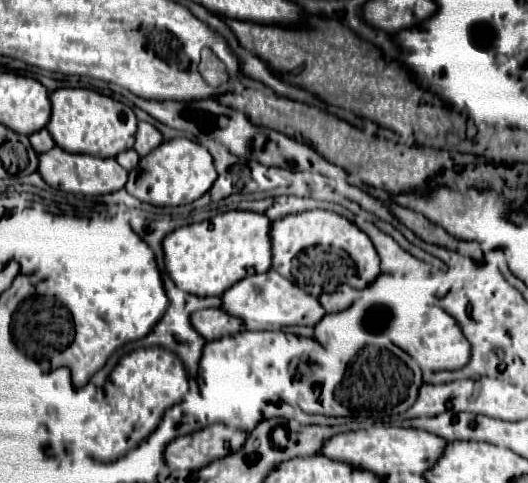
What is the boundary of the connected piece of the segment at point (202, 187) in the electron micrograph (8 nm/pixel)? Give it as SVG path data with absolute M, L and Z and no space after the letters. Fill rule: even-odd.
M178 137L160 143L150 155L142 157L138 167L130 171L124 189L144 203L168 207L168 205L186 205L196 201L212 187L214 179L216 179L214 163L206 147L202 147L196 141Z

